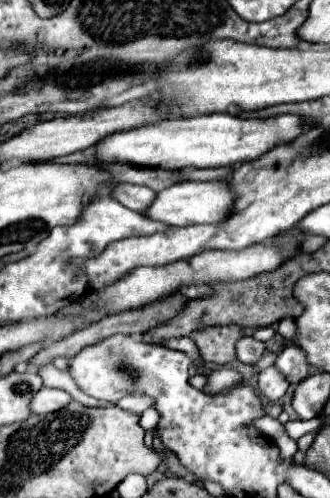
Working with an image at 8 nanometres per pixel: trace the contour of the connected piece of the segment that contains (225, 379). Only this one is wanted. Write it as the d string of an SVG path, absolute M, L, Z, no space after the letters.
M222 368L222 370L216 370L208 376L208 384L204 386L204 392L218 394L218 392L224 392L224 390L232 388L232 384L238 384L238 382L240 382L238 374L234 374L228 368Z

